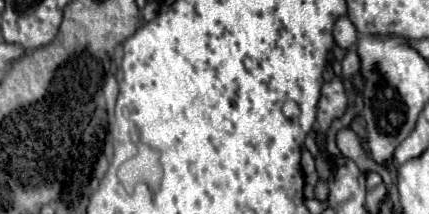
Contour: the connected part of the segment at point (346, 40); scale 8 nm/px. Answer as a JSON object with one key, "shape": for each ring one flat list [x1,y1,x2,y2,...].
{"shape":[[341,17,341,19,335,23,333,37,335,37,335,43,337,43,341,49,349,49,349,47,355,45,355,41,357,41,357,31,355,31,353,23,351,23,347,17]]}

